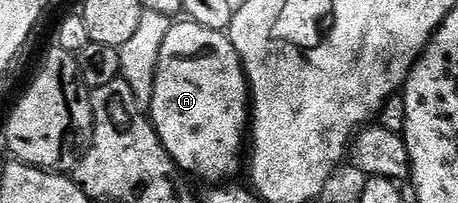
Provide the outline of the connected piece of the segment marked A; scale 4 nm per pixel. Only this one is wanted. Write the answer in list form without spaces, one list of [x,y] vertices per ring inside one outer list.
[[[190,21],[178,22],[172,22],[169,33],[165,33],[165,45],[161,45],[149,118],[163,148],[170,153],[172,164],[180,172],[188,171],[199,179],[208,179],[208,184],[219,185],[230,180],[227,178],[241,167],[239,150],[242,147],[244,150],[245,136],[249,131],[249,84],[243,74],[243,62],[231,44],[230,34],[205,29],[205,25]]]

